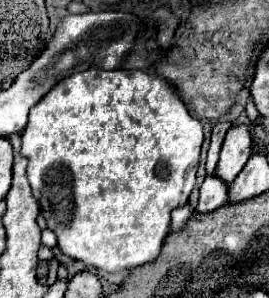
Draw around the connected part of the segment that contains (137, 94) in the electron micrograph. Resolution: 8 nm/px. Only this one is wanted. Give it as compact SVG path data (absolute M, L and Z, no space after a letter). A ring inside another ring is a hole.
M88 68L84 72L76 72L64 80L60 80L36 106L32 106L28 128L22 132L22 156L28 158L28 182L32 188L34 198L40 204L42 216L46 218L48 228L58 236L60 250L80 260L96 270L104 272L122 272L152 262L162 248L162 242L170 228L170 212L176 206L188 202L188 196L196 184L196 172L200 162L200 148L204 142L204 130L200 120L192 118L184 102L172 92L172 86L158 76L150 76L142 70L102 70L102 68Z

